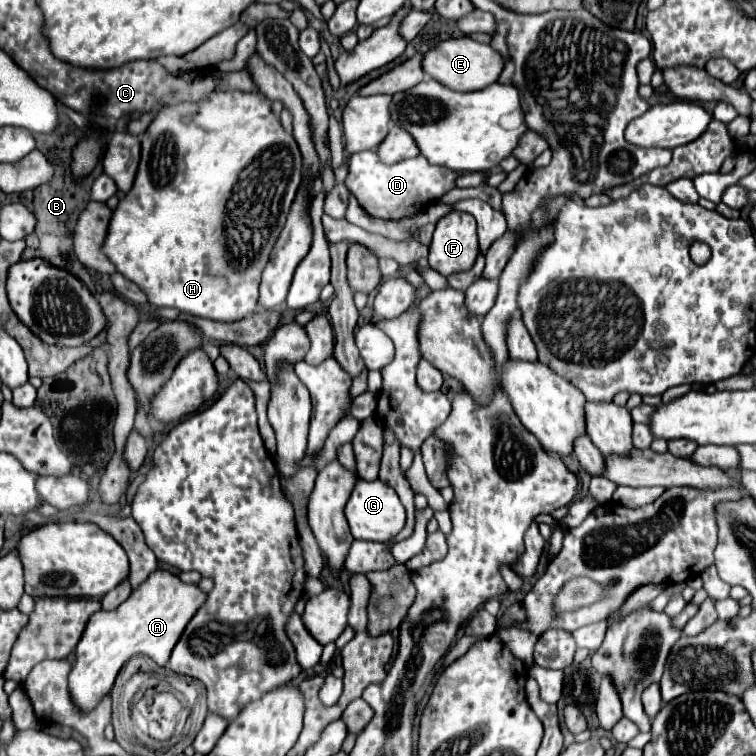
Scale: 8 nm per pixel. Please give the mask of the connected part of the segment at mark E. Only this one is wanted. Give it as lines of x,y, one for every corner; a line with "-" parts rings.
458,37
458,39
448,39
438,47
430,49
424,55
422,67
430,77
434,77
436,81
440,81
442,85
454,91
480,91
486,85
492,85
498,81
504,69
504,59
496,49
492,49
486,43
472,41
470,37

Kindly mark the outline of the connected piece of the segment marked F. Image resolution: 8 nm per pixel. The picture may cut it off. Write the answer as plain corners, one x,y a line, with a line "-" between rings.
452,211
444,215
434,231
428,263
432,269
444,277
468,271
478,255
476,219
462,211

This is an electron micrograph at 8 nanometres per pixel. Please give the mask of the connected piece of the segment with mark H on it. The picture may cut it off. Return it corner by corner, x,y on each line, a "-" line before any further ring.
214,91
208,99
200,103
182,103
174,107
164,107
160,115
150,123
148,131
142,137
142,159
132,189
118,203
108,233
102,245
102,253
114,263
116,271
134,281
148,297
148,303
154,307
174,307
182,313
204,317
212,321
238,321
254,313
258,303
258,285
262,271
268,263
268,257
276,245
276,237
284,227
284,221
290,213
292,201
296,199
298,187
302,183
302,155
292,135
284,133
280,121
270,111
270,101
262,93
242,93
242,91

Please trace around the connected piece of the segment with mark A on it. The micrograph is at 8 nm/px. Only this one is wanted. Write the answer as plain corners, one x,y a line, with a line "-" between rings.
156,571
118,609
94,613
76,645
76,659
68,675
68,689
74,705
80,711
92,711
96,703
110,693
118,671
134,655
146,655
164,667
184,627
204,601
206,595
196,585
182,583
168,571

